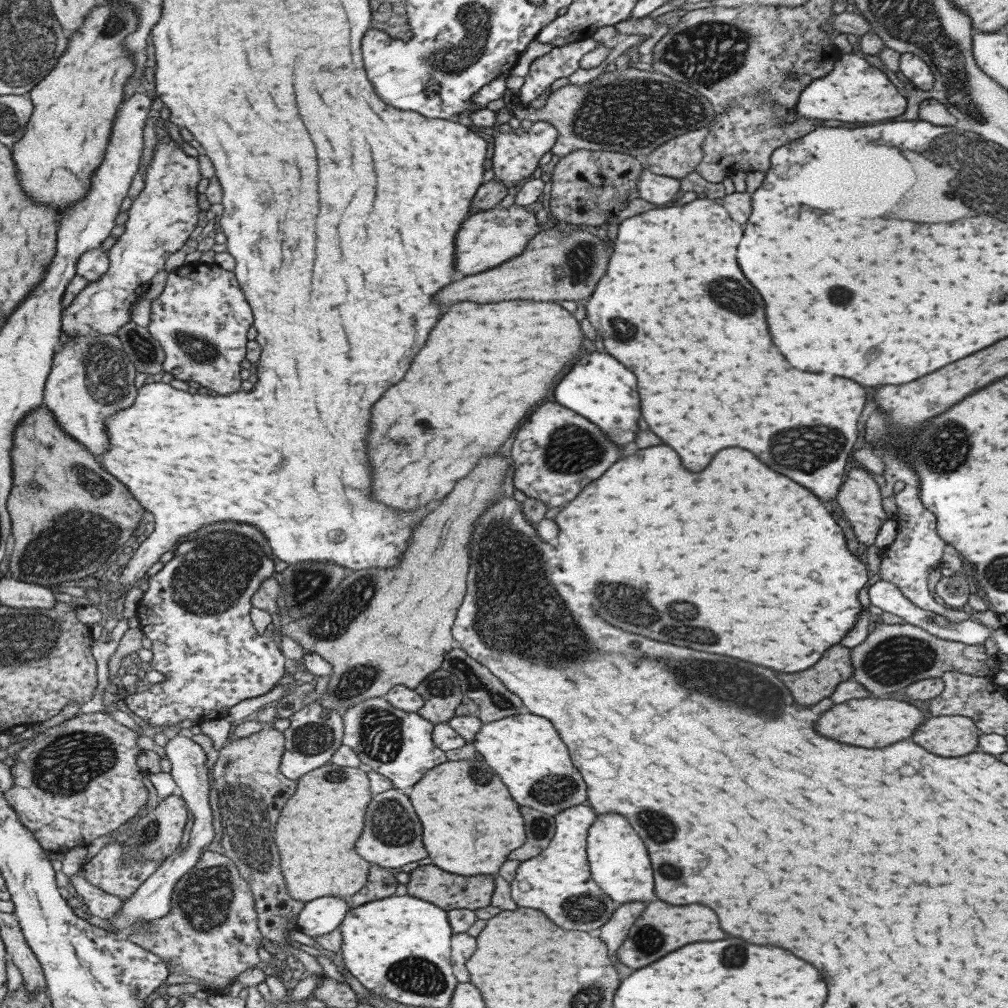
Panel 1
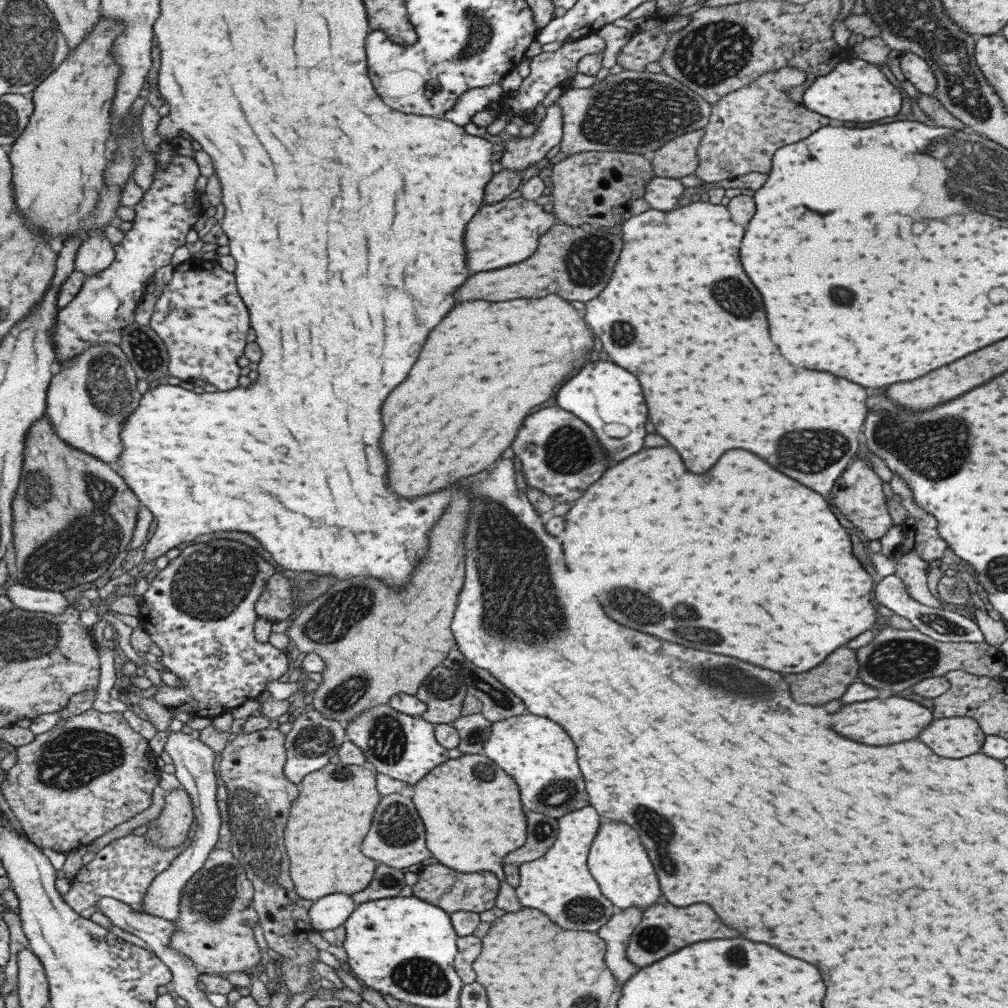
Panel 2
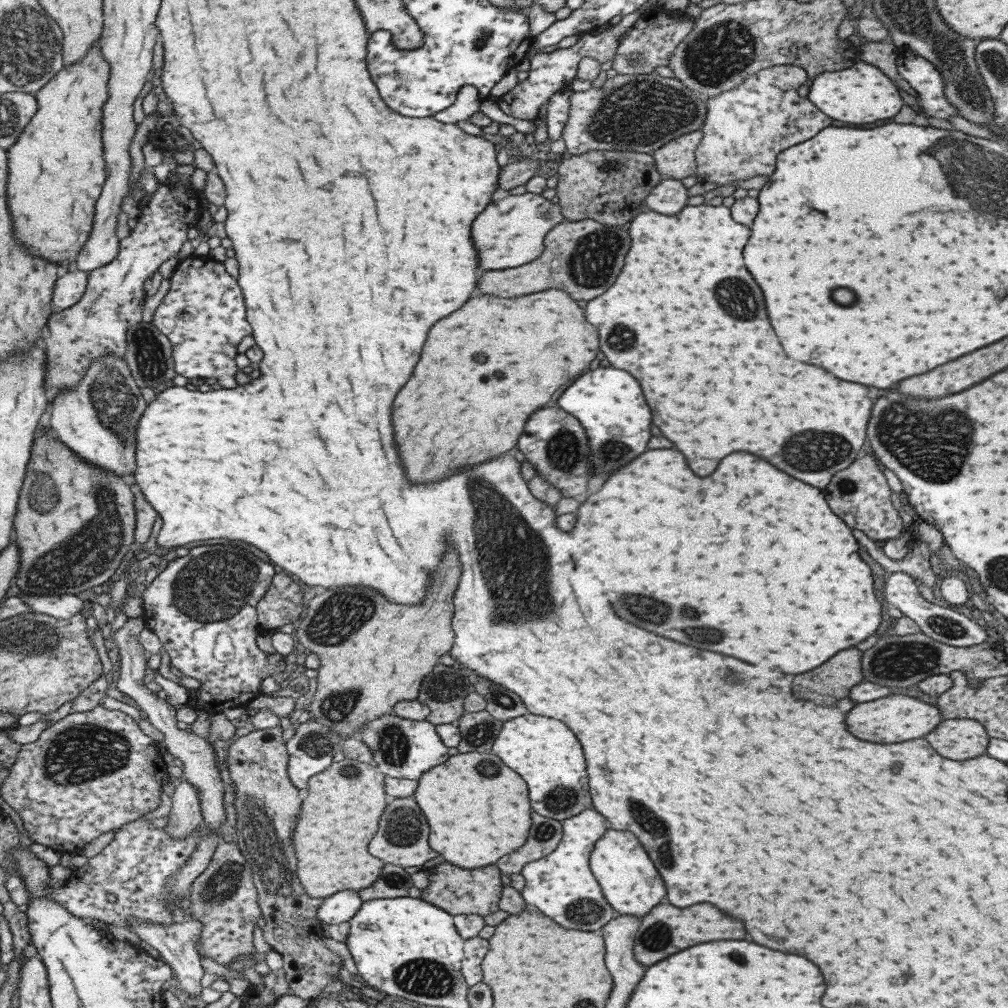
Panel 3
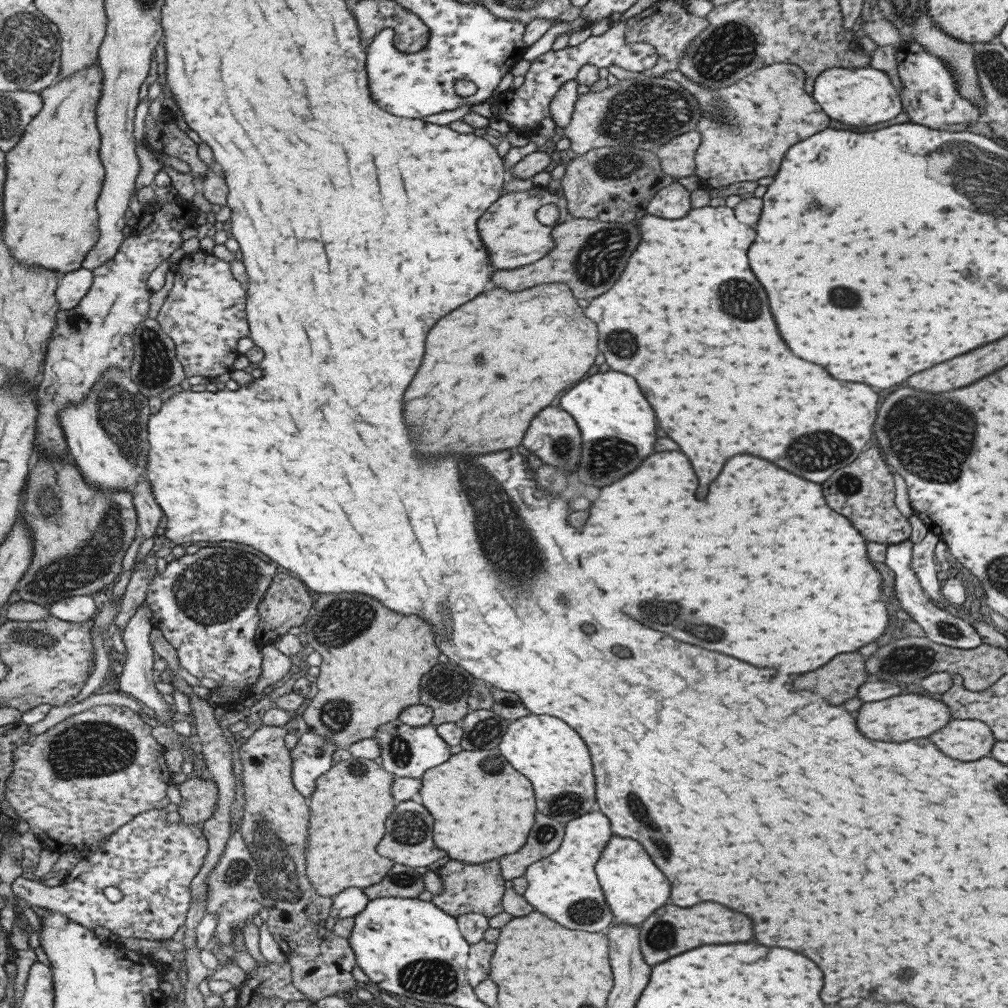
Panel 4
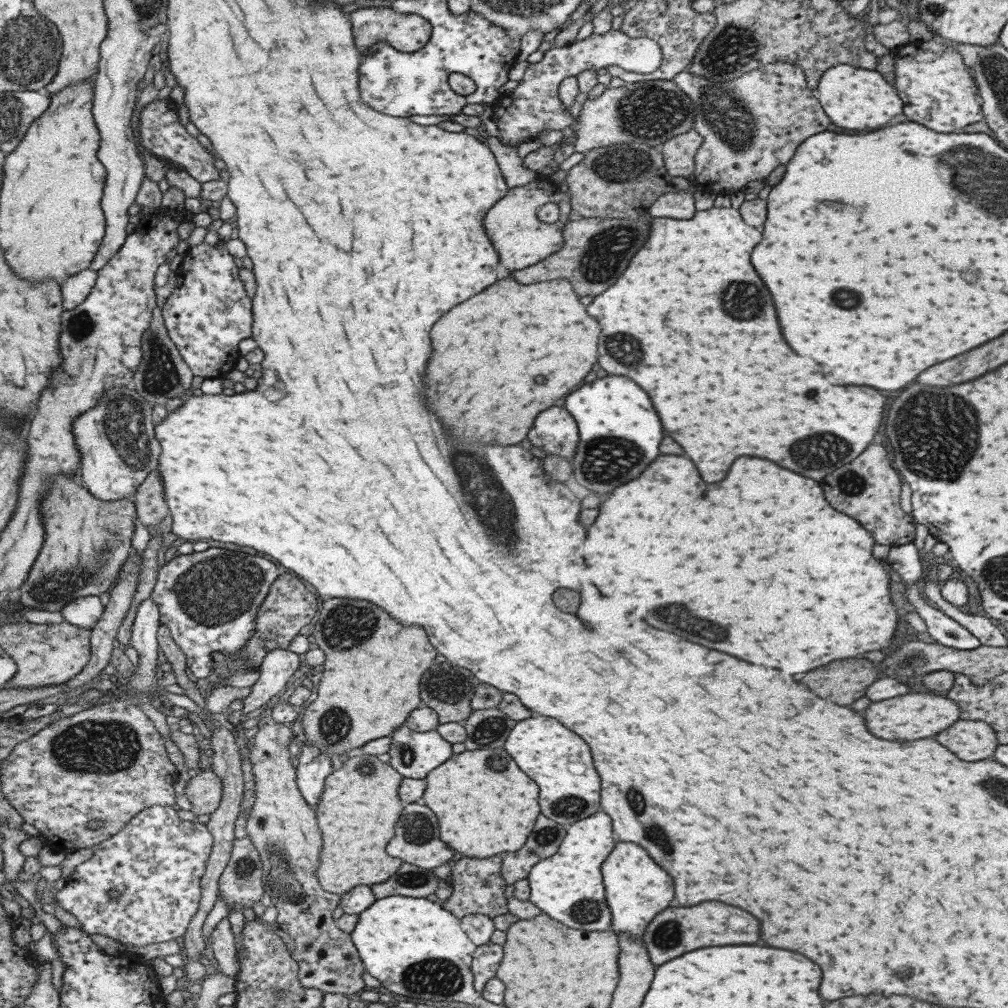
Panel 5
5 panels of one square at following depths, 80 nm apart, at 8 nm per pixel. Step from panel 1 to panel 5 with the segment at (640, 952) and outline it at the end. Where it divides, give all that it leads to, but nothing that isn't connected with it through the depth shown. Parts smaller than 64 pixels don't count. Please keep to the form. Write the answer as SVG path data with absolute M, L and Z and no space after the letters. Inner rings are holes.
M701 902L691 908L669 906L652 918L642 934L642 944L649 960L659 966L671 958L703 946L727 946L727 944L755 944L759 940L759 922L747 912L721 904Z

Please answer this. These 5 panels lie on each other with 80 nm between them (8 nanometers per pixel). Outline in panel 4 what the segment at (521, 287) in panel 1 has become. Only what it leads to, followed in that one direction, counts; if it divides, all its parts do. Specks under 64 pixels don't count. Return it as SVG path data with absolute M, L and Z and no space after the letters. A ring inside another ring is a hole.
M570 218L555 224L551 229L552 249L543 258L512 270L498 270L489 277L489 285L504 288L509 292L519 292L541 284L563 282L571 284L568 289L573 298L595 298L611 288L619 278L631 250L639 242L635 230L636 221L601 222L595 219ZM577 284L581 284L577 288Z

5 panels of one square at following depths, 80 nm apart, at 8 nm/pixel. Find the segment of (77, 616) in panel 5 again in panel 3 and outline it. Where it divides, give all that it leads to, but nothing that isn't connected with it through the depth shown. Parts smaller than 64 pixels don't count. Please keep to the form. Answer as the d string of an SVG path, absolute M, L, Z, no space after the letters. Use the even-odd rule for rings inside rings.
M21 591L17 597L31 609L31 613L45 614L46 616L67 620L75 614L81 614L82 604L84 607L89 605L89 602L84 603L71 594L63 594L63 596L23 596Z

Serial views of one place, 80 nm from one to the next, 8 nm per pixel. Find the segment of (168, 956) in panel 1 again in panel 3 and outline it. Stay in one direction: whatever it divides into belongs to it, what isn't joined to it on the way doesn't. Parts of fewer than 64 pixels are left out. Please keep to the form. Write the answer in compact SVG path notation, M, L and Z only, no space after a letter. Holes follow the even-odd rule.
M220 841L212 851L205 871L193 879L188 892L188 900L190 900L188 902L188 912L190 912L190 918L193 921L201 923L200 930L202 931L198 934L198 943L196 944L198 956L211 958L211 960L215 960L217 964L224 967L227 967L233 960L237 960L239 956L250 954L257 957L251 943L254 923L260 917L256 888L252 881L254 873L254 867L243 858L235 842L225 843Z

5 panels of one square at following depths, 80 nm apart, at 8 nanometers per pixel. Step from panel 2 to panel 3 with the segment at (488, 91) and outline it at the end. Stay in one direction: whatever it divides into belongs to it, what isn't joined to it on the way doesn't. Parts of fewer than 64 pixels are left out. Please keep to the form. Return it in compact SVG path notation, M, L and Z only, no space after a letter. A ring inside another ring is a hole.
M463 85L456 92L455 100L449 108L439 111L433 115L433 120L443 124L456 124L467 121L471 115L479 111L479 102L477 89L474 86Z

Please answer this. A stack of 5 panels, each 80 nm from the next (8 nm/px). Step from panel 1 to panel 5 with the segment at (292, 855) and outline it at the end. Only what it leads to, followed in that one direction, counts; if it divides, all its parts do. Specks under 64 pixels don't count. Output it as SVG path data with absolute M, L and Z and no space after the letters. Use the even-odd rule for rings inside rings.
M356 751L323 779L321 796L314 806L315 820L321 833L319 866L315 870L315 876L323 890L340 895L354 886L370 887L387 880L402 866L399 859L386 853L387 841L393 837L393 828L404 807L398 797L398 786L402 778L376 756Z

